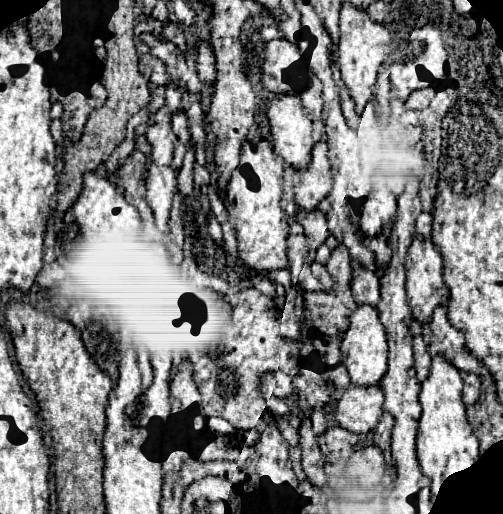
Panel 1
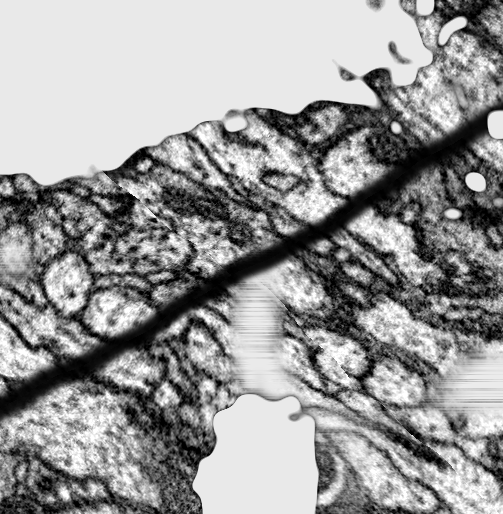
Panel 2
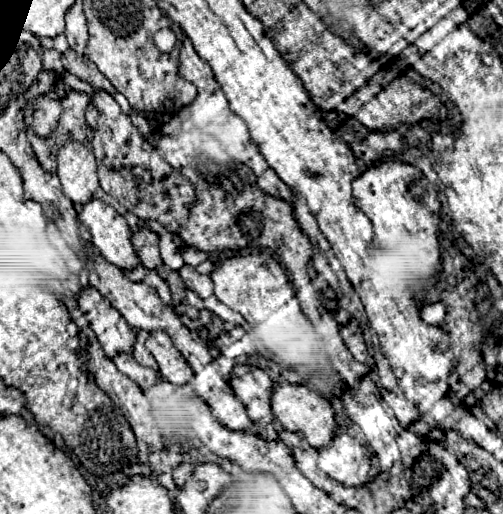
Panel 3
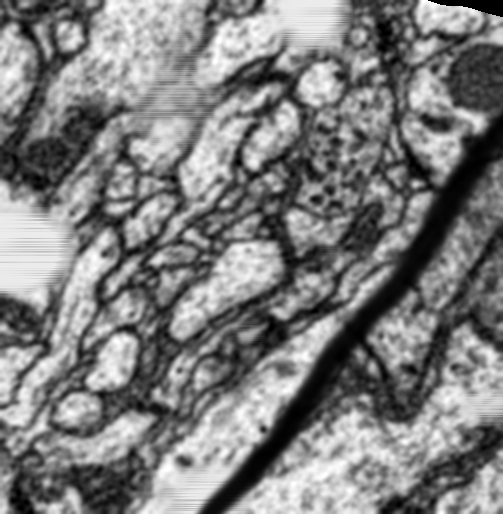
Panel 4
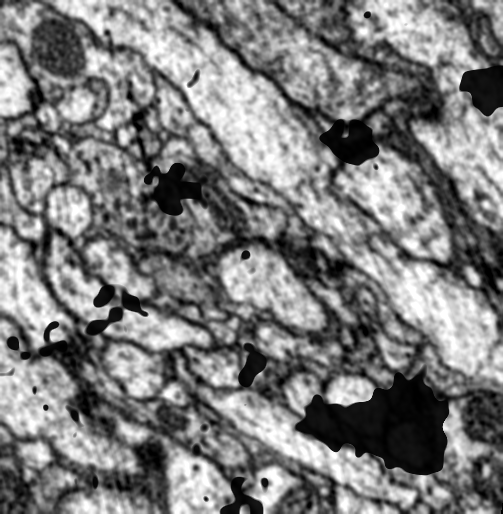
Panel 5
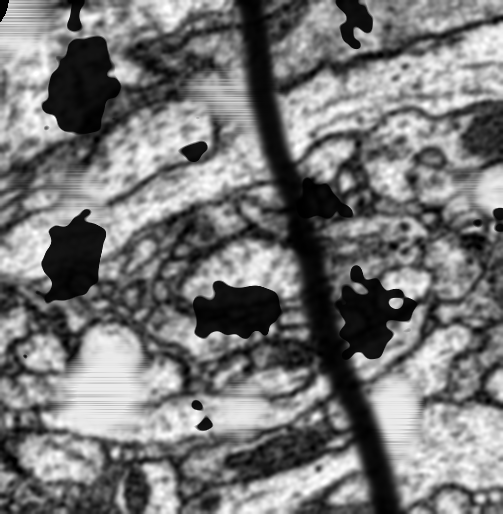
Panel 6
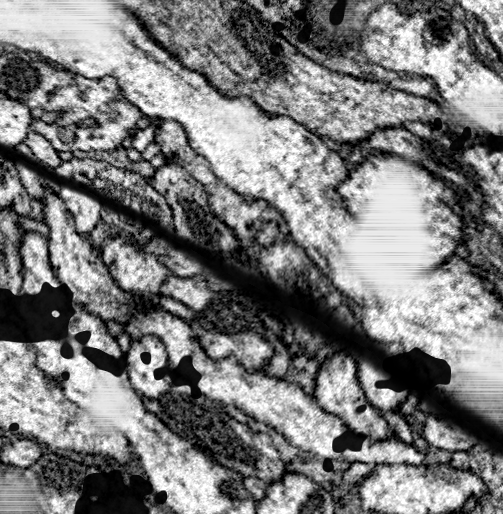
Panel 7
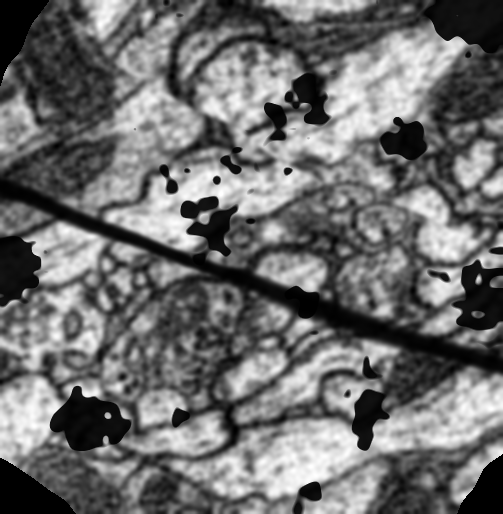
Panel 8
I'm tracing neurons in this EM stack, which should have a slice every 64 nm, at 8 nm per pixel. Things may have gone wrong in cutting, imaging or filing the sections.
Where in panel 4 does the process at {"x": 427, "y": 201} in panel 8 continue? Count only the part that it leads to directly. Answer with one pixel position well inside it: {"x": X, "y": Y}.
{"x": 114, "y": 364}

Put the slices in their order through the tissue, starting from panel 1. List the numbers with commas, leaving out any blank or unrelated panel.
1, 2, 3, 4, 5, 6, 7, 8

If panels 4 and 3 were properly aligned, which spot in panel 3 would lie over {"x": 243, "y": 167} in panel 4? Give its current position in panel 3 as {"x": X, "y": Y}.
{"x": 137, "y": 271}

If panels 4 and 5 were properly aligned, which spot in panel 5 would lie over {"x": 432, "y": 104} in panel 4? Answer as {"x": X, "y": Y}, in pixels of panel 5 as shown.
{"x": 86, "y": 98}

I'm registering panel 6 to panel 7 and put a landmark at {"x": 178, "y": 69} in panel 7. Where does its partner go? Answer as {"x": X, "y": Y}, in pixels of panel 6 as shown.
{"x": 352, "y": 79}

